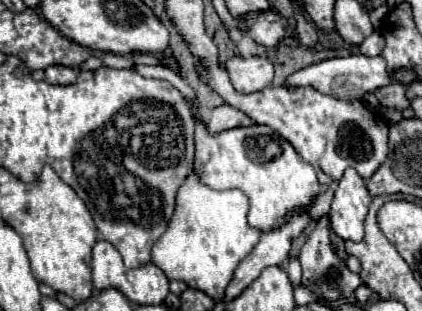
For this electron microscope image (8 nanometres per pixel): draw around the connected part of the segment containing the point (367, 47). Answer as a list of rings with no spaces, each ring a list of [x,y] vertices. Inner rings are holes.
[[[373,32],[363,40],[363,44],[359,44],[359,50],[365,56],[379,56],[383,50],[383,36],[379,32]]]

